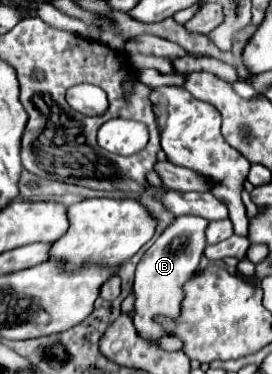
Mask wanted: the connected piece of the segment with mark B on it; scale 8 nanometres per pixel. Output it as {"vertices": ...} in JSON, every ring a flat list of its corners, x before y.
{"vertices":[[177,216,155,240,155,244,143,254,141,262,137,264,135,272,135,328,139,336,153,342,155,338,165,336,163,328,153,320,155,316,171,316,175,318,179,314,179,302,183,298,181,286,193,276,193,272,199,268,199,260,205,250,205,228,209,222,199,216]]}

